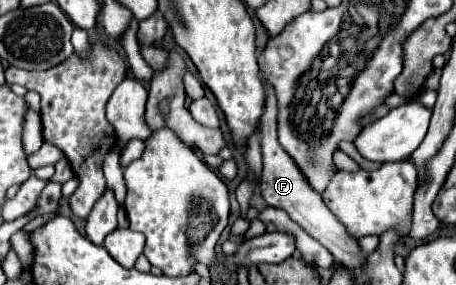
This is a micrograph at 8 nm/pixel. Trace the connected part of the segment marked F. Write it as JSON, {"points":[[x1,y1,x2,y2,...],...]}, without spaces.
{"points":[[265,83,265,95,267,95,265,109,259,119,261,149,263,149,263,173,261,173,259,189,261,189,265,203,287,211,295,223,299,223,313,239,317,239,323,247,327,247,331,251,331,255,335,257,337,263,341,263,349,269,363,265,365,253,361,253,357,239,347,235,345,227,333,217,333,213,323,203,321,195,315,189,311,189,311,183,307,181,303,171,299,171,295,161,291,157,287,157,287,151,279,145,279,141,277,141,277,97,275,97,275,89,271,87,271,83]]}

